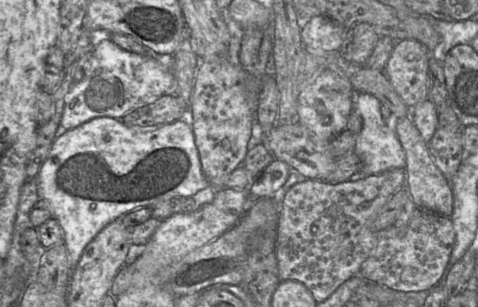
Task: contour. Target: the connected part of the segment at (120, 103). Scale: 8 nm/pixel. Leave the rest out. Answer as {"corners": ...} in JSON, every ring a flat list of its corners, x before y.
{"corners":[[100,36,92,47,91,61,83,79,74,82,65,96,65,106,61,117,61,129,74,129,98,117,122,119,126,114,153,103,164,95,176,95,177,81,173,73,171,59,160,56,144,56,124,50,108,37]]}

